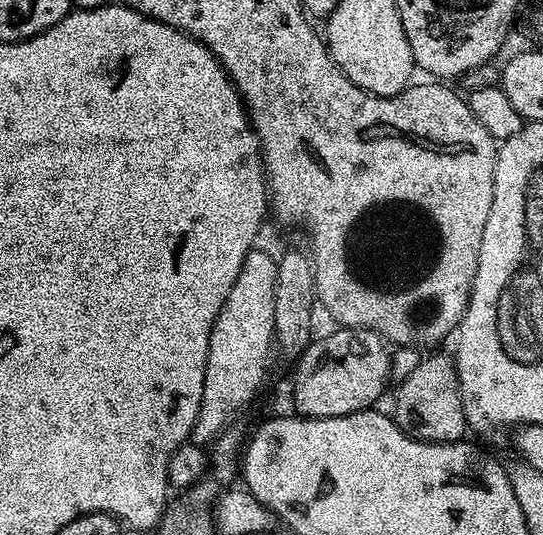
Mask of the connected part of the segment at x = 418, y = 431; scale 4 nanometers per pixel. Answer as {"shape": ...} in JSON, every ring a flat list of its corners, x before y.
{"shape":[[430,353,410,371,410,376,398,391,392,418,399,430,410,440,421,443,456,443,466,431,467,412,462,406,462,394,458,392,458,372,454,369,453,358]]}

